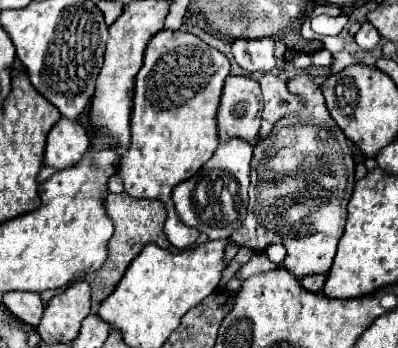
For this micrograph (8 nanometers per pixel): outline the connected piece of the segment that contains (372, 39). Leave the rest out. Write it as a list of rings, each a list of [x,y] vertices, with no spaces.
[[[365,21],[363,25],[361,25],[361,29],[357,31],[357,35],[355,35],[355,43],[359,45],[359,49],[363,49],[363,51],[371,51],[371,49],[375,49],[375,45],[381,41],[381,35],[379,35],[379,31],[369,23],[369,21]]]

